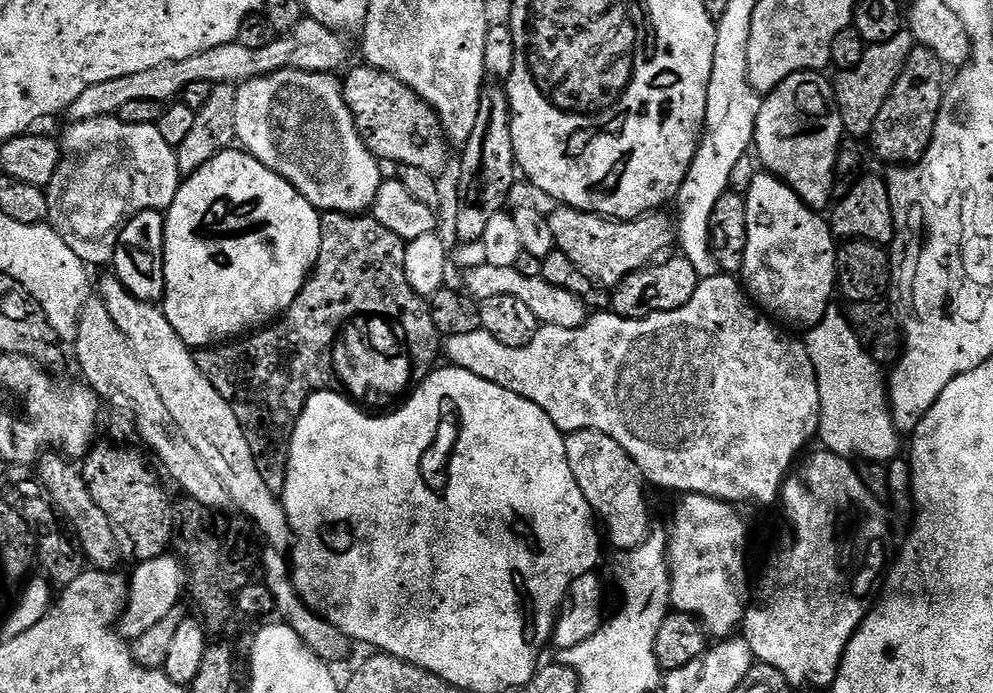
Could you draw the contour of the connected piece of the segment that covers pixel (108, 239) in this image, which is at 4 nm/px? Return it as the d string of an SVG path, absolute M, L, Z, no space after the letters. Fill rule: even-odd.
M119 115L115 116L98 116L89 120L78 120L67 125L69 128L65 130L64 137L59 137L58 143L62 153L58 170L54 170L54 178L50 178L46 193L48 196L48 217L47 223L62 238L62 242L66 242L66 246L70 246L70 250L74 250L74 254L78 254L78 258L84 260L85 265L92 264L108 264L113 263L116 254L116 244L120 240L120 227L124 221L130 216L136 216L140 212L146 210L154 210L155 212L164 212L172 205L174 198L178 194L182 183L182 177L178 170L178 158L176 150L170 146L170 142L166 142L166 138L162 138L162 134L154 124L143 124L142 126L134 126L130 122L122 122Z

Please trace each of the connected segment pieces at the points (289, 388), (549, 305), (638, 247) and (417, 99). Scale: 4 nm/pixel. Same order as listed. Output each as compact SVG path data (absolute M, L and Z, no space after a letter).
M324 214L320 217L320 229L322 230L322 242L312 275L304 284L304 289L298 294L298 298L294 298L294 302L272 327L265 327L263 330L257 331L247 338L237 339L235 342L224 342L219 346L199 349L195 353L198 370L202 370L202 374L206 374L206 378L212 383L214 390L218 390L218 394L222 394L222 398L226 398L226 402L234 410L241 429L246 434L246 442L250 442L250 454L254 454L254 462L258 466L258 470L274 490L284 487L284 476L288 473L288 453L293 447L296 424L306 402L315 392L332 392L347 397L350 394L352 386L346 382L346 376L342 370L344 368L342 366L342 348L356 348L356 344L378 344L378 340L386 340L388 330L384 326L378 326L378 298L388 292L408 294L412 289L410 282L406 282L406 270L404 269L406 266L406 242L402 238L398 238L398 234L394 234L394 230L386 230L386 226L382 226L382 222L373 220L368 214Z
M483 264L477 268L467 269L463 275L465 284L463 287L473 300L479 302L486 298L498 298L499 296L519 298L522 302L526 302L526 306L530 306L534 318L541 325L580 328L590 315L584 301L579 300L574 294L570 294L570 290L550 286L550 282L540 278L522 278L522 274L518 274L516 267L507 268L506 266Z
M560 206L557 209L556 213L548 216L550 231L554 234L556 251L566 254L566 258L570 258L570 262L574 262L574 266L578 266L578 270L582 270L582 274L592 277L603 288L609 290L620 284L622 278L634 274L639 268L648 267L657 258L663 257L669 251L667 248L671 244L673 247L674 244L674 220L671 215L668 217L667 211L664 210L646 212L637 220L619 221L598 216L594 212L580 212L577 208L567 206Z
M371 66L356 68L348 77L343 77L344 101L364 145L381 162L389 160L393 166L405 164L418 166L434 177L448 164L449 141L446 139L435 110L421 96L414 94L410 86L398 82L390 74Z

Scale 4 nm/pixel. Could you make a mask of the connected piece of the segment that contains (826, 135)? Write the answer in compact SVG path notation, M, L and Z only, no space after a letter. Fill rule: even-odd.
M799 72L786 78L773 92L763 97L760 113L756 119L754 152L759 163L763 167L765 164L768 167L765 169L771 175L789 184L804 205L824 210L824 207L825 209L829 207L828 191L831 193L834 188L832 176L836 172L836 155L845 136L844 123L836 105L836 89L833 81L827 80L820 72Z

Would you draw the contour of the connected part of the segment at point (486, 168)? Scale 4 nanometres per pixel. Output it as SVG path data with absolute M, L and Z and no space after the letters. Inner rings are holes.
M488 82L480 89L478 119L470 138L462 146L464 157L460 160L460 181L456 184L456 236L460 242L483 240L490 218L505 211L507 204L504 203L518 177L516 156L512 153L512 111L508 106L508 93L496 84L499 83Z

